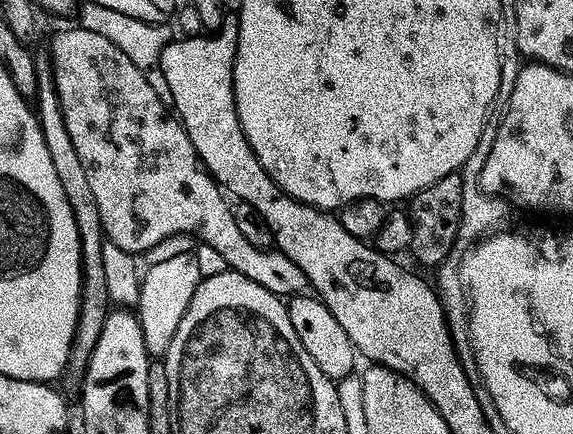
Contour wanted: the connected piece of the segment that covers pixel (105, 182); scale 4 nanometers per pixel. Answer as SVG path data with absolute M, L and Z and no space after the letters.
M77 25L74 31L61 31L54 37L51 56L54 83L66 119L64 132L71 137L71 145L75 145L75 153L83 163L91 193L95 193L95 201L99 205L108 242L114 243L127 254L141 257L168 238L192 235L225 257L227 265L235 273L255 281L255 285L263 285L263 289L272 295L301 297L310 290L309 278L303 269L299 269L299 265L295 265L295 261L291 261L291 257L276 249L256 247L242 234L226 192L205 170L205 164L197 155L191 137L171 114L166 103L157 96L155 89L147 85L147 77L135 69L131 57L127 57L123 49L107 41L107 37L99 37L99 33L91 33Z

